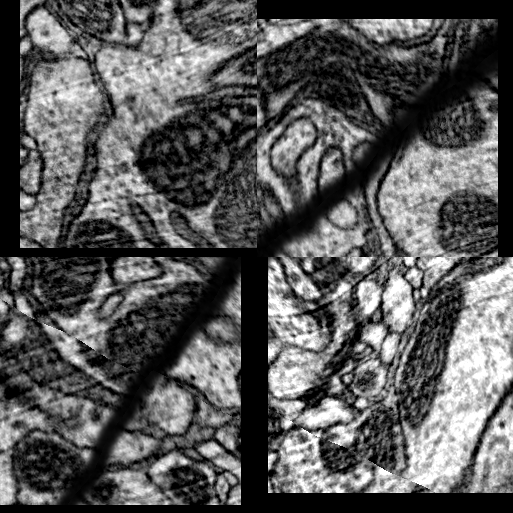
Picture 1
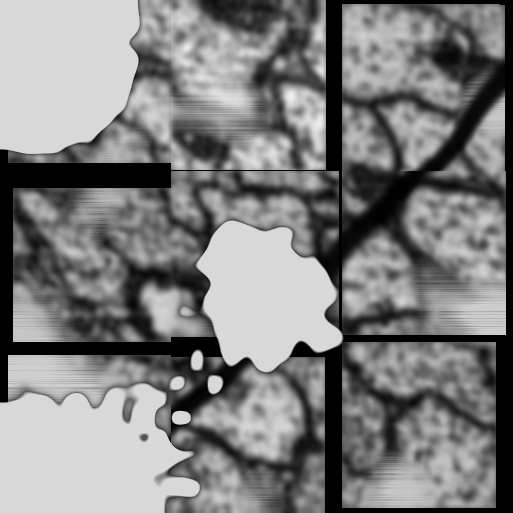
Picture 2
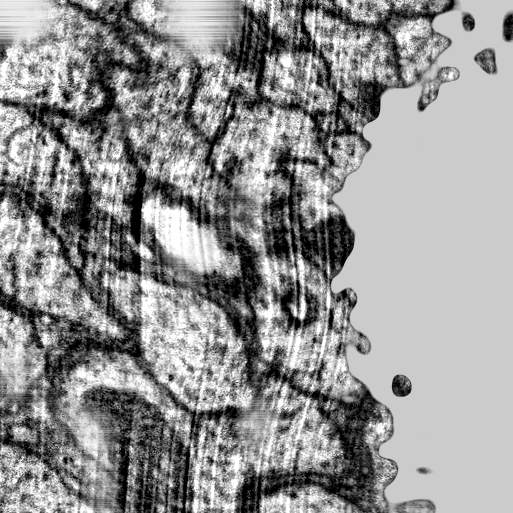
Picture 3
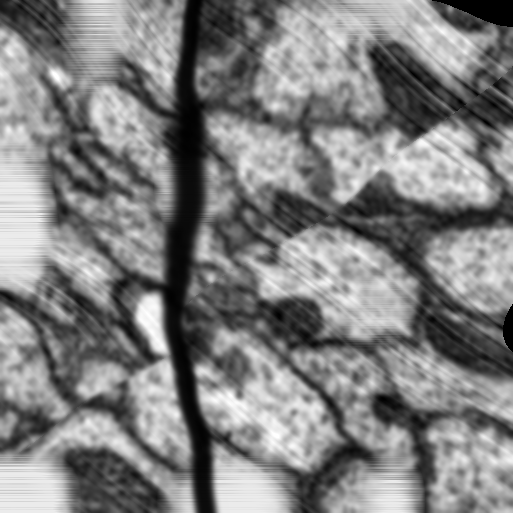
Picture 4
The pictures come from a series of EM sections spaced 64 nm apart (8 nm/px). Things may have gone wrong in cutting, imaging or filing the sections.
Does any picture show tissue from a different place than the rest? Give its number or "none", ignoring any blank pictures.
1

